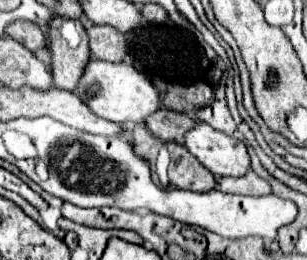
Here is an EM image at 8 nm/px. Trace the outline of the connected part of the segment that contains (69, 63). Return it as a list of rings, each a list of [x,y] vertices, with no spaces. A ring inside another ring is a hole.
[[[59,18],[49,20],[49,50],[51,50],[51,72],[53,72],[53,84],[63,90],[75,90],[77,82],[91,58],[89,46],[87,46],[87,32],[83,24],[77,20],[77,32],[81,36],[81,42],[77,48],[69,48],[67,42],[59,34]]]

